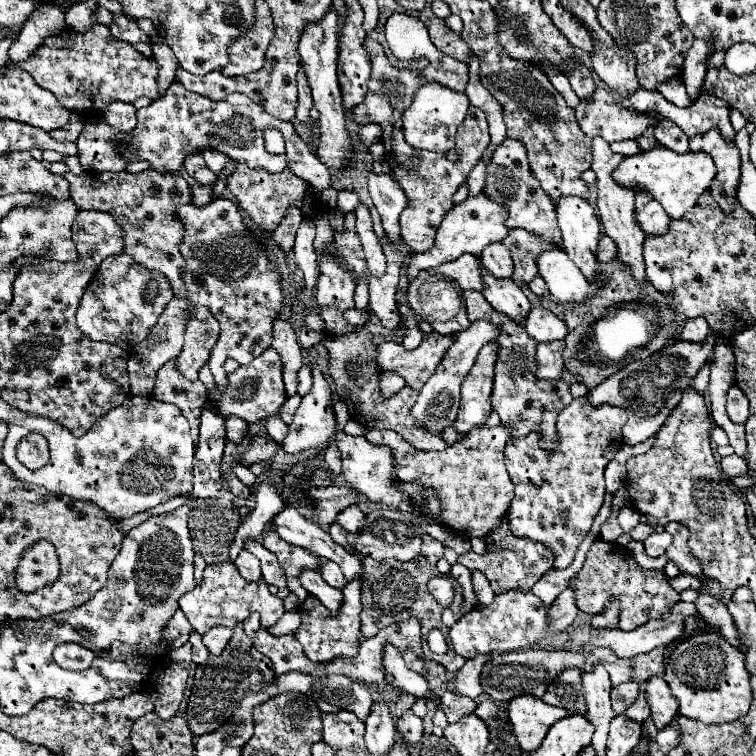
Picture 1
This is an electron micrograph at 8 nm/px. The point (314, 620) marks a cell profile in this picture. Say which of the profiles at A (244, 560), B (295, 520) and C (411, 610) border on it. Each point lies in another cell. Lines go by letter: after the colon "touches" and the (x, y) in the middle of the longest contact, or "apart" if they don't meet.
A: apart
B: touches (353, 578)
C: touches (361, 607)

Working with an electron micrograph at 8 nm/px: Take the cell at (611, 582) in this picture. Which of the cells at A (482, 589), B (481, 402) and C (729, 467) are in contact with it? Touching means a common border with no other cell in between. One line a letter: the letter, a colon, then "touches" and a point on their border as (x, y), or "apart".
A: apart
B: apart
C: apart

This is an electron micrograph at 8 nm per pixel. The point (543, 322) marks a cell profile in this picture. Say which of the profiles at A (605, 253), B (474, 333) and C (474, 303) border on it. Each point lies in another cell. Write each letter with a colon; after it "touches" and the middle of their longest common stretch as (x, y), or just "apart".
A: apart
B: apart
C: touches (528, 333)

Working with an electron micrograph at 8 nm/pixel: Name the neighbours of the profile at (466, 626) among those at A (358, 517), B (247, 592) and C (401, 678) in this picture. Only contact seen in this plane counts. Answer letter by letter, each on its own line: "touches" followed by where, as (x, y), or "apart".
A: apart
B: apart
C: apart

